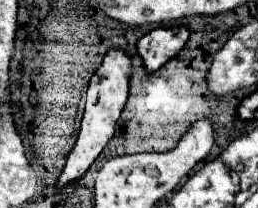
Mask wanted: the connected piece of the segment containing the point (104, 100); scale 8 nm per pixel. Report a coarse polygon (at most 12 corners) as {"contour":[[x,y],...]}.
{"contour":[[110,50],[90,80],[82,128],[58,190],[80,180],[114,136],[132,60]]}

